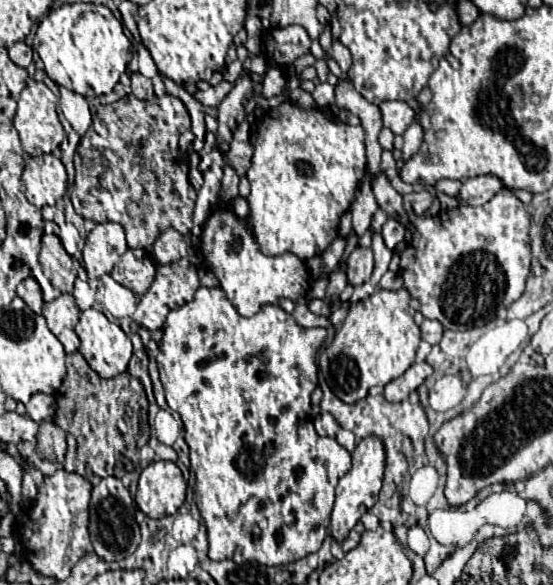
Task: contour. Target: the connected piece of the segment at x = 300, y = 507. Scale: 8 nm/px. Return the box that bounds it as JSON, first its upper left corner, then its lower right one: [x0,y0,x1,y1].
[159,286,351,566]

